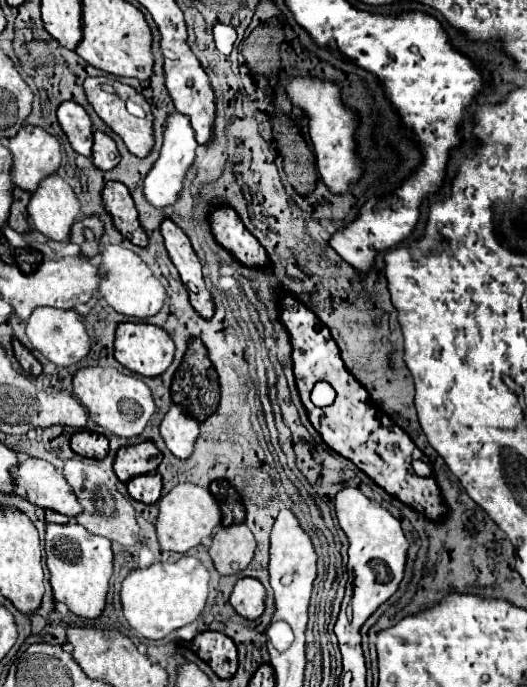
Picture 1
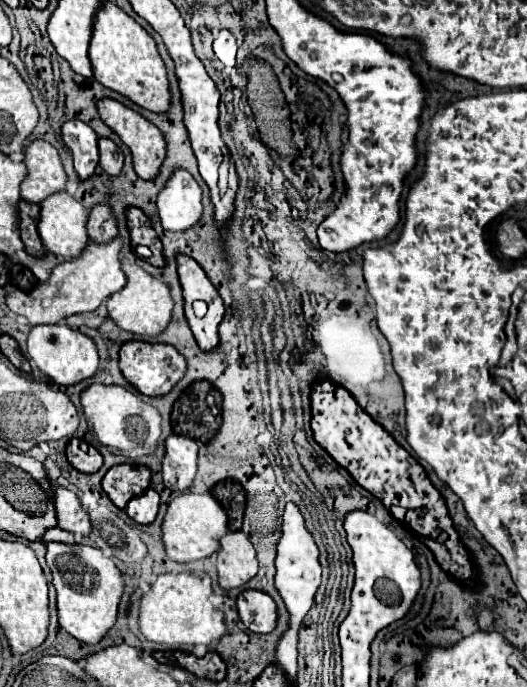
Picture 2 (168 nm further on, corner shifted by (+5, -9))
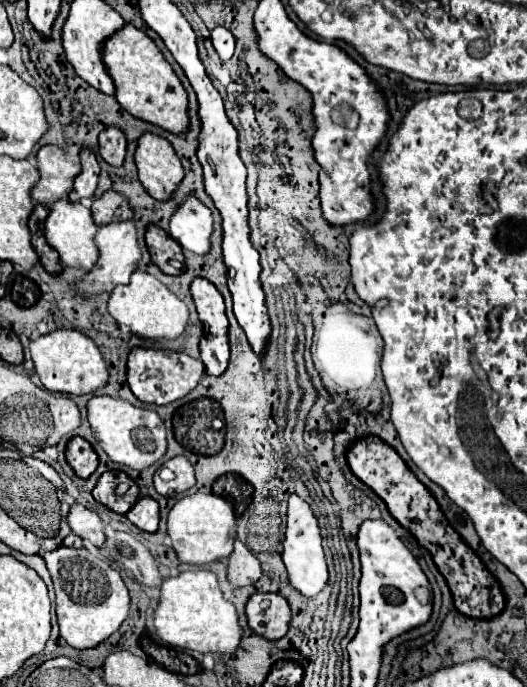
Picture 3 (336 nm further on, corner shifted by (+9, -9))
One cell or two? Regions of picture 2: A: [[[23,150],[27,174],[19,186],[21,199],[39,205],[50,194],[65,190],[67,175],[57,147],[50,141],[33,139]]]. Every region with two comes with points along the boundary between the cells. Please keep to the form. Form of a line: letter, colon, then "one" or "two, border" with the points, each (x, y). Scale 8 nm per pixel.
A: one

